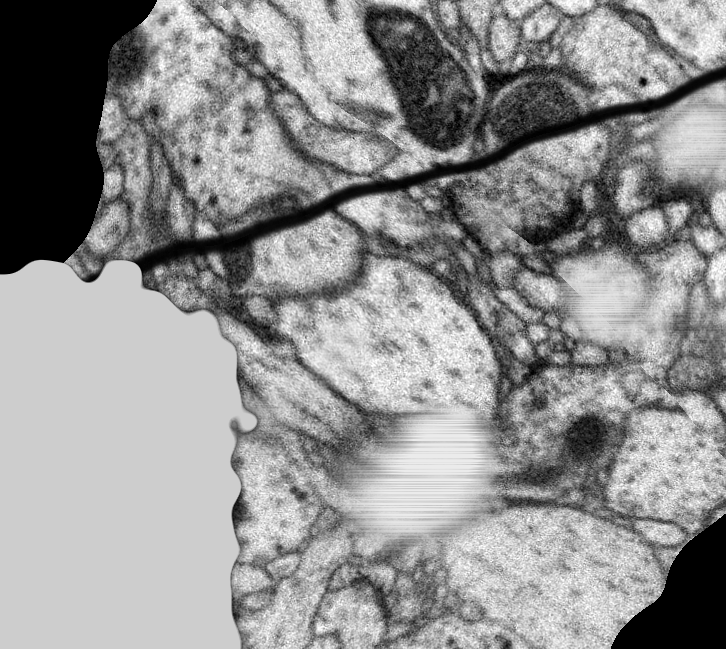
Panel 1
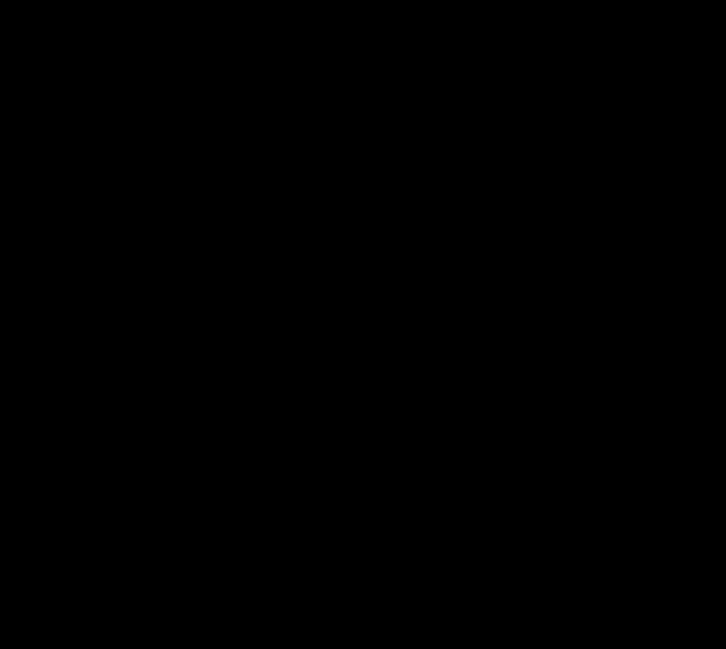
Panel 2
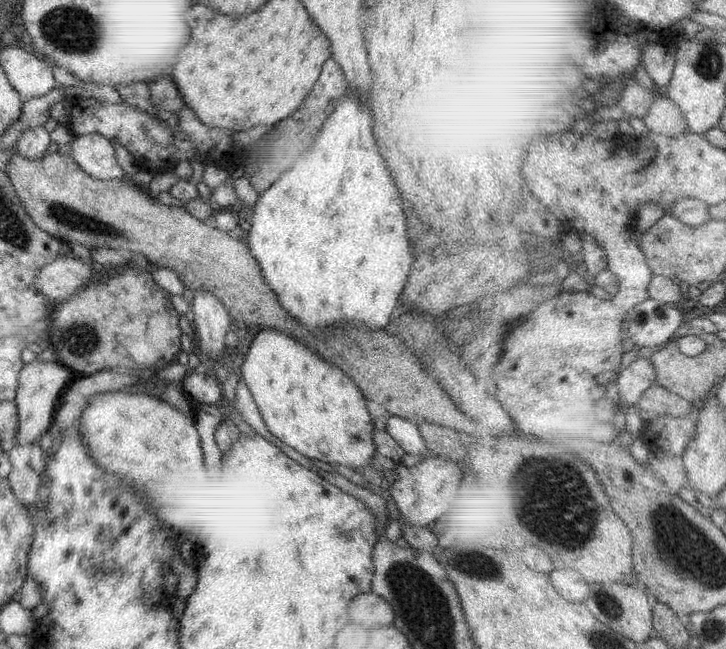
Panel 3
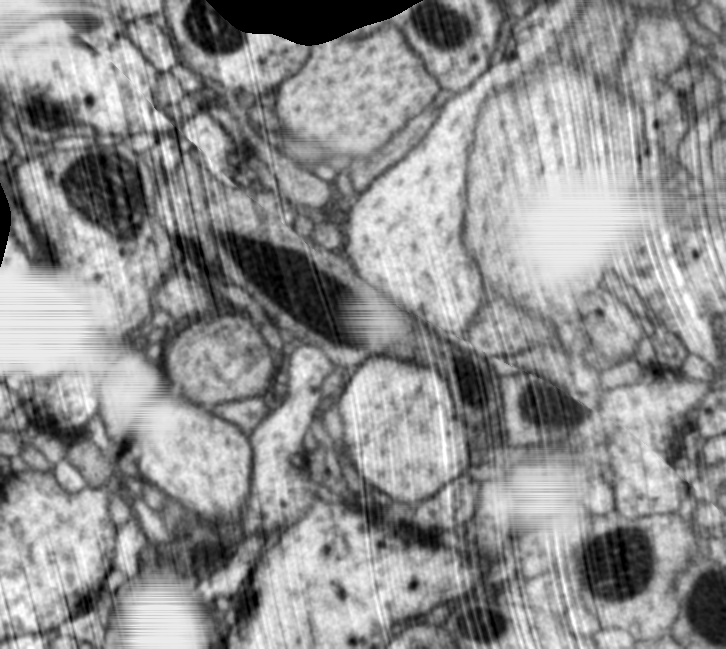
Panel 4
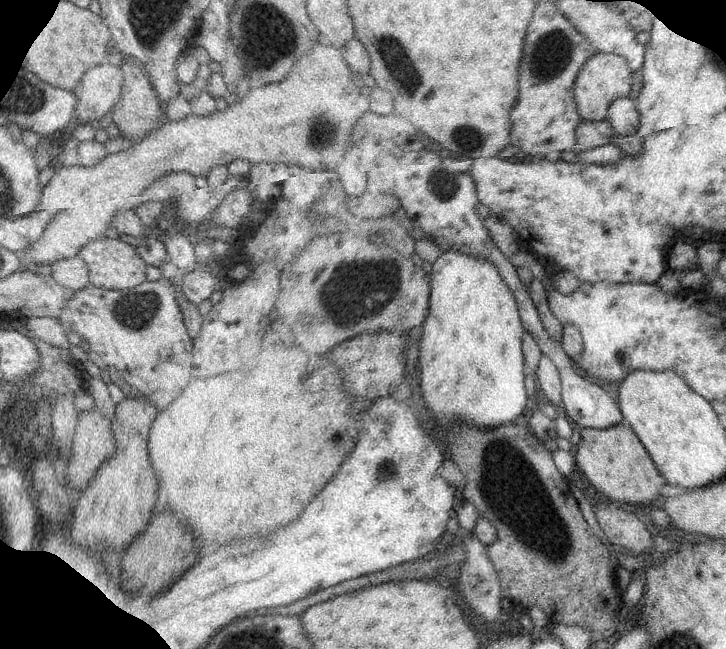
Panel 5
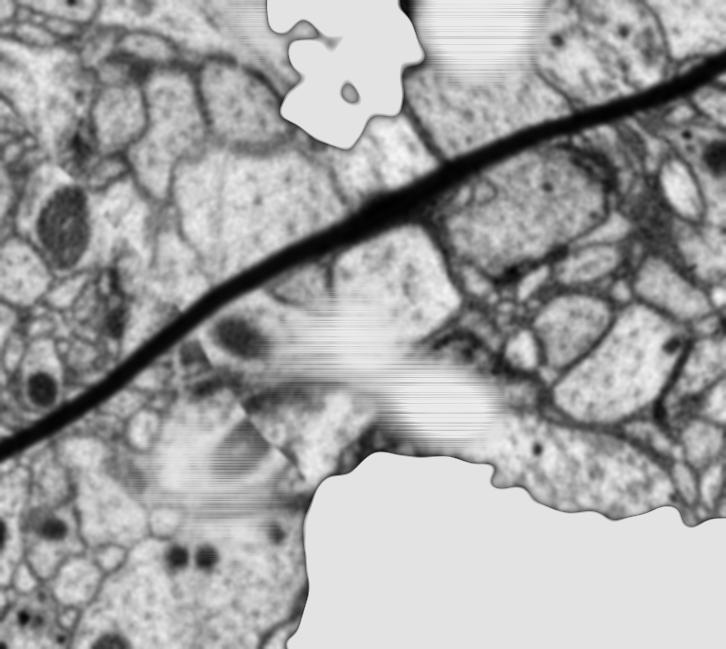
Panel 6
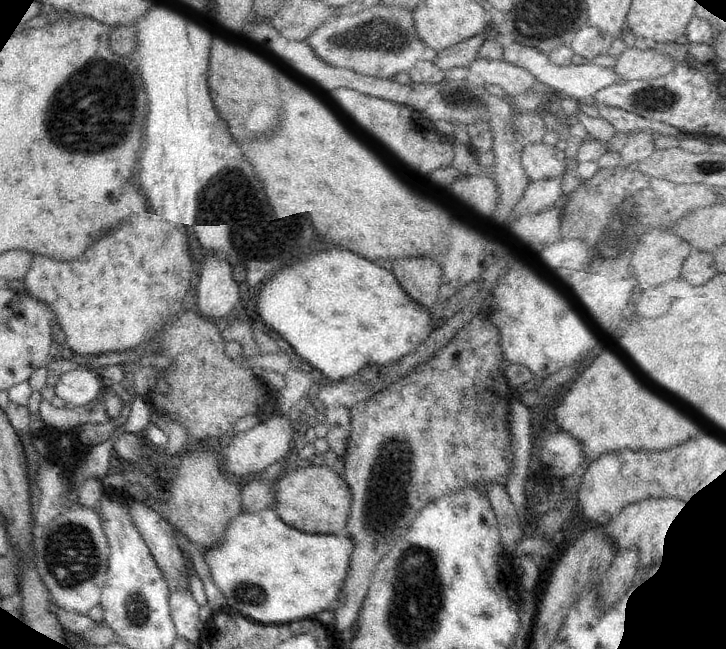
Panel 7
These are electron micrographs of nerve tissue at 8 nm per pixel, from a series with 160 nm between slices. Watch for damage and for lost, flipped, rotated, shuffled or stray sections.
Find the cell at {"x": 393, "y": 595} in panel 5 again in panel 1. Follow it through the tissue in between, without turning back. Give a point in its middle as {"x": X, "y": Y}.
{"x": 673, "y": 470}

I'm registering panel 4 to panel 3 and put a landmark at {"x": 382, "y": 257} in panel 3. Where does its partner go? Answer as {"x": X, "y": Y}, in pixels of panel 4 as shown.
{"x": 468, "y": 290}

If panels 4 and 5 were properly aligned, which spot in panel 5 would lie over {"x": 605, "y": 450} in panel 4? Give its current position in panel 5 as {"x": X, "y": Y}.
{"x": 332, "y": 240}

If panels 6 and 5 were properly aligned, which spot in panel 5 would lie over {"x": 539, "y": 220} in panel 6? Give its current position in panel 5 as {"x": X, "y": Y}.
{"x": 546, "y": 521}

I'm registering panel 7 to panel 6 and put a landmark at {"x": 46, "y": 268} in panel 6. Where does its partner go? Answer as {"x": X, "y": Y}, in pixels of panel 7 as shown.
{"x": 429, "y": 36}

